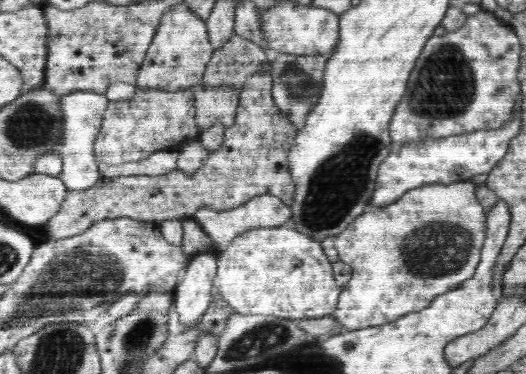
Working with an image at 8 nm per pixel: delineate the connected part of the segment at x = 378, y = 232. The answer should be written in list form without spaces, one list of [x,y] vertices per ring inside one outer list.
[[[470,180],[444,185],[424,184],[408,190],[395,202],[384,207],[367,207],[335,238],[339,260],[353,269],[351,280],[342,288],[337,310],[331,315],[340,322],[344,332],[381,326],[401,319],[401,316],[428,308],[433,298],[453,291],[473,278],[486,237],[485,208],[475,197],[475,185]]]

